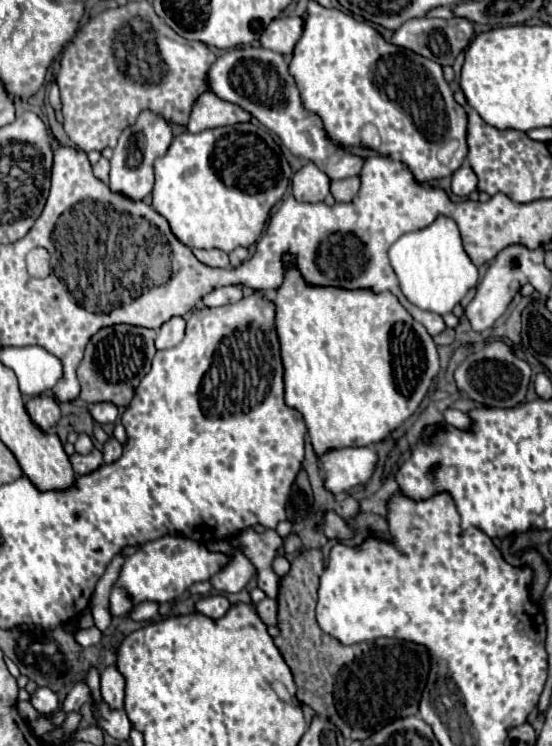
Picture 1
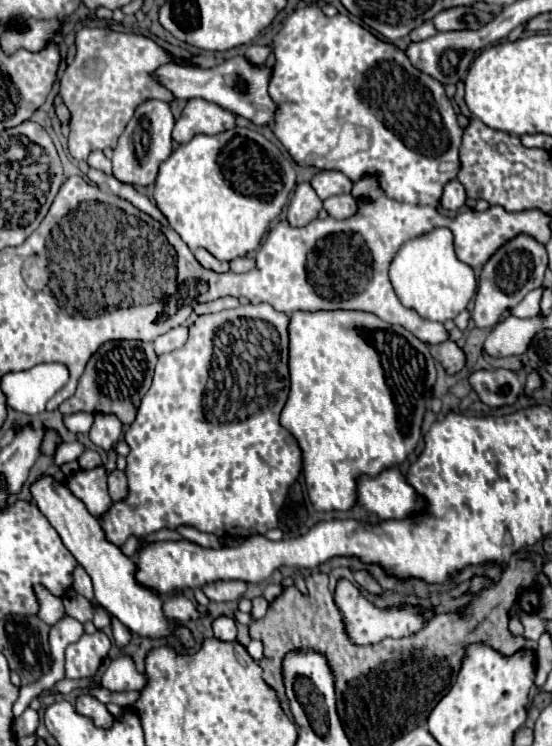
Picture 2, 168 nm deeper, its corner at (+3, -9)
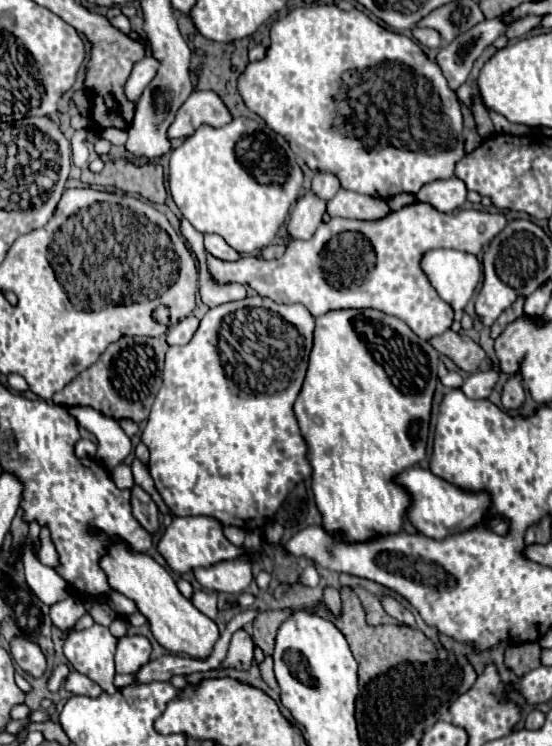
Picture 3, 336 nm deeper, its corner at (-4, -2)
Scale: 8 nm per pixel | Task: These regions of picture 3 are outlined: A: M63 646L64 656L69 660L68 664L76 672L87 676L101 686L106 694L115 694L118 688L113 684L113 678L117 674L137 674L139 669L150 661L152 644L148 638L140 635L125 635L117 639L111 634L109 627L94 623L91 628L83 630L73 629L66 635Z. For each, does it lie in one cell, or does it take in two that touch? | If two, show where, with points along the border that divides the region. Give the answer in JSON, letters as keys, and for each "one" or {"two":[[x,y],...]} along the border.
{"A":{"two":[[118,639],[113,654],[114,670],[116,672]]}}

